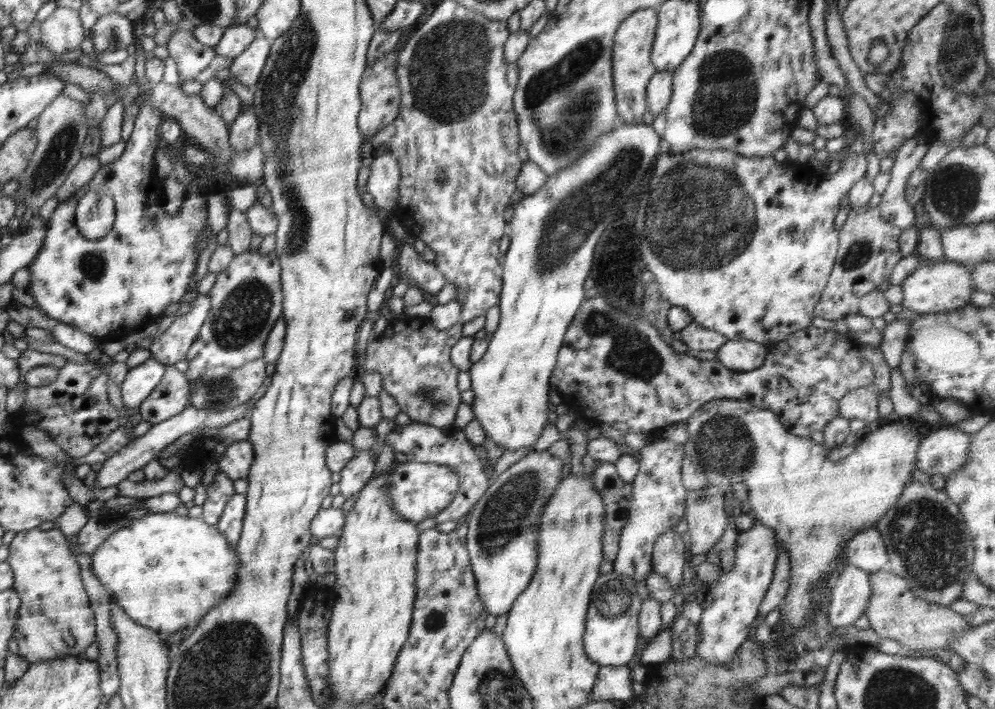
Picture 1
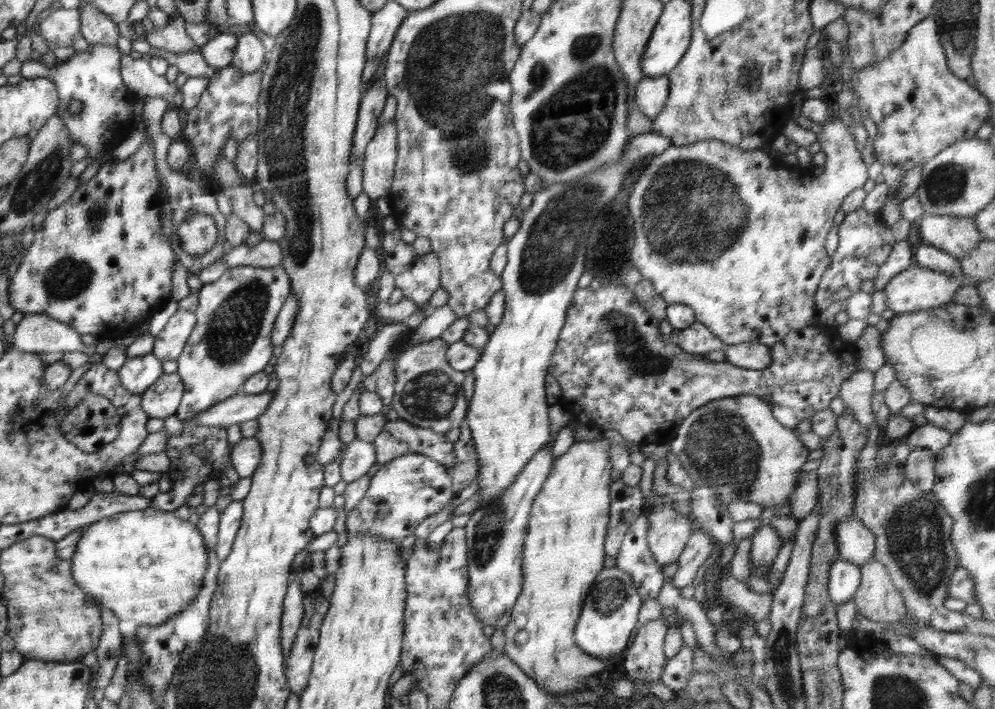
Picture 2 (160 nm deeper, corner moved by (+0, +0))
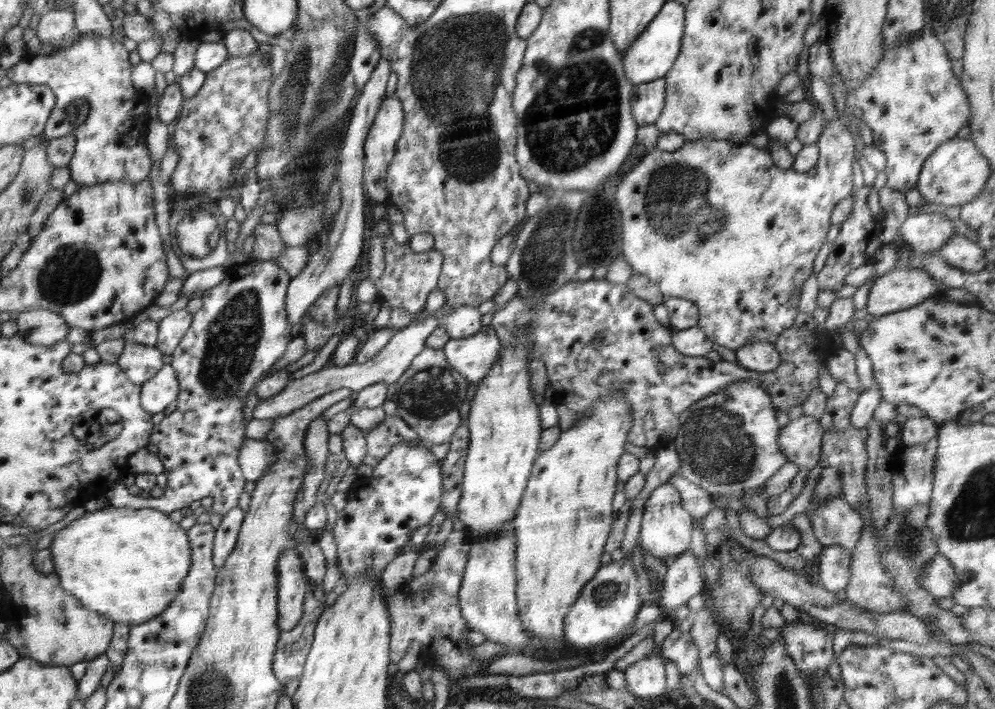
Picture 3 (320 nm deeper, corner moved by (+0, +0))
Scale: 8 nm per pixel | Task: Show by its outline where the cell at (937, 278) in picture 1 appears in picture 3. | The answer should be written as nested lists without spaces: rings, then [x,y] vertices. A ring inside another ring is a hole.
[[[898,267],[874,282],[865,308],[867,314],[879,317],[909,309],[937,293],[938,287],[928,273]]]

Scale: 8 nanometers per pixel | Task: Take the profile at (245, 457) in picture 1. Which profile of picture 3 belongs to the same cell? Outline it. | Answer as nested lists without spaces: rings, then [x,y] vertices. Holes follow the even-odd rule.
[[[246,438],[241,446],[238,462],[245,480],[256,483],[277,460],[277,452],[268,440]]]

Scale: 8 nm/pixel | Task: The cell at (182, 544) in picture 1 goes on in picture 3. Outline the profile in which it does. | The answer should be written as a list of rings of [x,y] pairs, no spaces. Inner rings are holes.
[[[112,505],[97,509],[93,512],[86,511],[84,516],[80,516],[80,518],[55,532],[54,539],[49,546],[54,565],[53,572],[59,576],[59,585],[66,592],[69,592],[72,596],[80,600],[84,608],[94,612],[104,613],[114,623],[123,623],[126,626],[132,626],[146,623],[151,618],[158,616],[180,594],[182,580],[188,574],[191,563],[191,546],[187,532],[184,532],[176,522],[172,522],[170,518],[166,518],[166,515],[164,512],[152,508],[116,508]]]

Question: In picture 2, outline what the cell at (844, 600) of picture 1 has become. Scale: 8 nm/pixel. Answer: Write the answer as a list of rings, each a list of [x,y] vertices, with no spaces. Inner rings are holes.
[[[840,558],[831,562],[828,569],[827,591],[836,608],[853,598],[854,592],[860,586],[860,581],[859,565]]]

